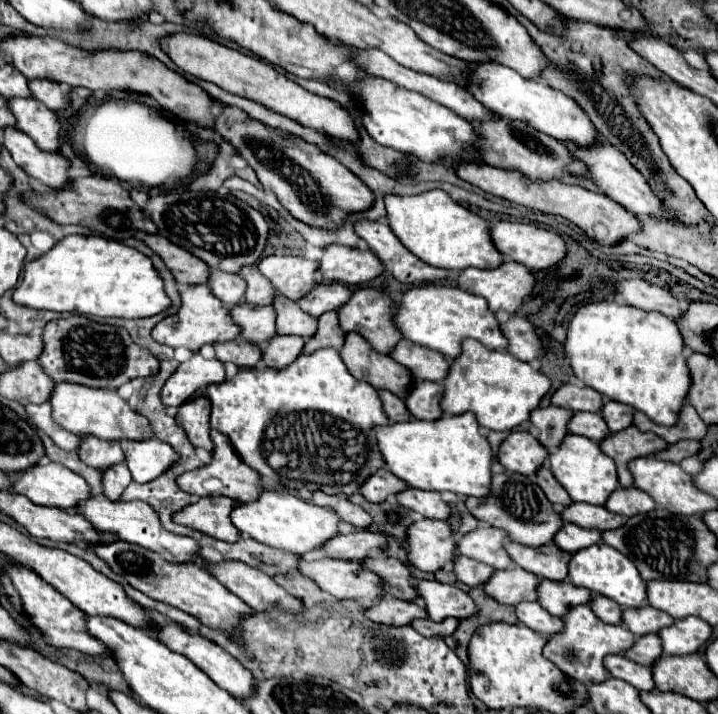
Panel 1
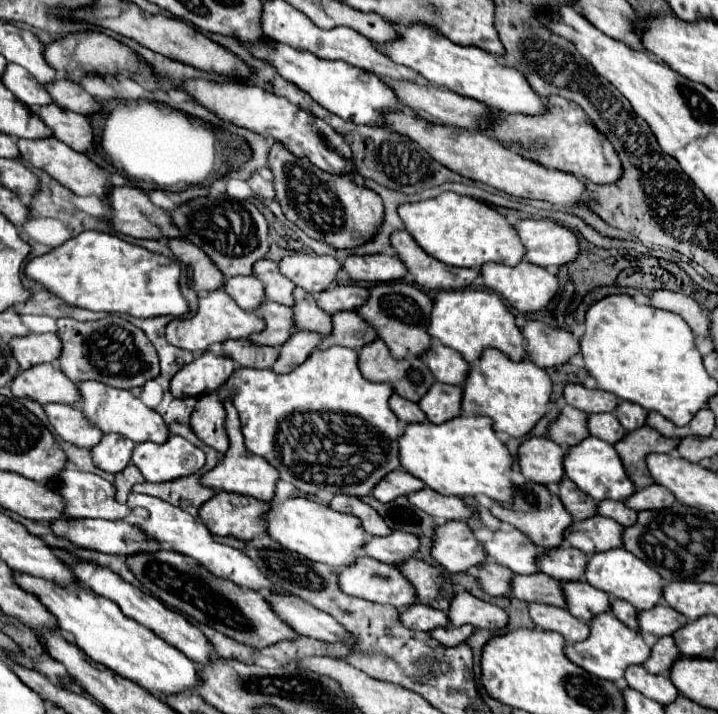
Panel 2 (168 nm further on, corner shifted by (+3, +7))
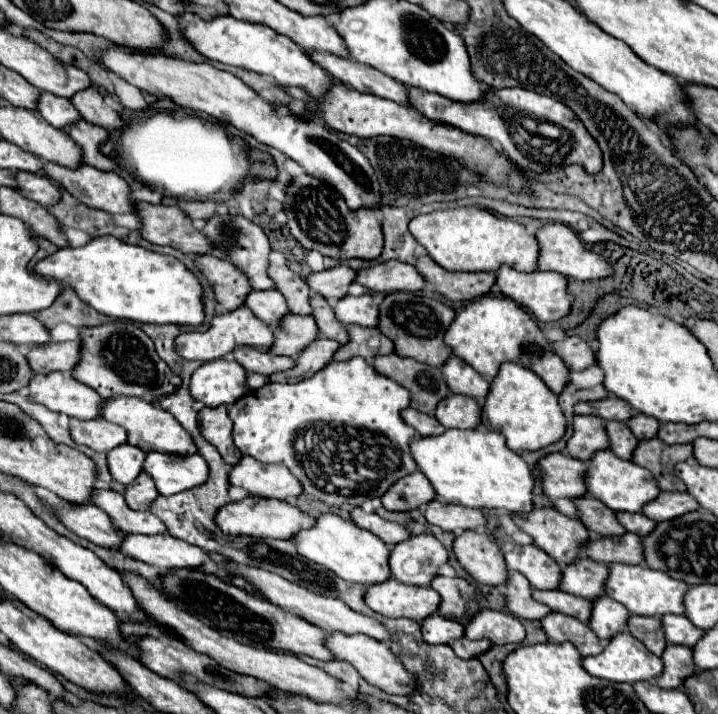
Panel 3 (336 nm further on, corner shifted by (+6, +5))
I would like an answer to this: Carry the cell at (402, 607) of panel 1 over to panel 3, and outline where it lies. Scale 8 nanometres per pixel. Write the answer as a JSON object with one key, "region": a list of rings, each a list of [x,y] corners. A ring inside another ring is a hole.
{"region":[[[436,614],[428,616],[428,620],[422,622],[422,636],[428,640],[428,644],[452,644],[464,636],[464,626],[456,620],[448,620]]]}

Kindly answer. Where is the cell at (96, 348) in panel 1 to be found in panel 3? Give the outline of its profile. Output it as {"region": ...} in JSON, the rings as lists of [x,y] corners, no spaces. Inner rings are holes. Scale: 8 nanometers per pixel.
{"region":[[[110,322],[96,328],[84,328],[82,362],[72,374],[78,382],[94,388],[104,400],[114,396],[138,396],[154,402],[158,396],[174,394],[182,380],[156,354],[154,342],[134,322]]]}

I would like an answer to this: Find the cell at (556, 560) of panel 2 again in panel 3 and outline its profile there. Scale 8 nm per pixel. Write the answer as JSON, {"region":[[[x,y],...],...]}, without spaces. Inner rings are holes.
{"region":[[[578,558],[574,564],[564,568],[562,586],[560,590],[566,590],[568,594],[596,600],[604,596],[604,584],[608,580],[608,566],[594,562],[590,558]]]}

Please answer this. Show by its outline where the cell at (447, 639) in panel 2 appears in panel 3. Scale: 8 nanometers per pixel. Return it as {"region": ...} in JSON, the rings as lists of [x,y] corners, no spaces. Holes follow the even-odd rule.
{"region":[[[460,638],[456,642],[452,642],[452,650],[456,652],[456,656],[468,660],[468,658],[478,658],[480,654],[488,652],[492,648],[492,644],[488,640],[468,640],[468,638]]]}

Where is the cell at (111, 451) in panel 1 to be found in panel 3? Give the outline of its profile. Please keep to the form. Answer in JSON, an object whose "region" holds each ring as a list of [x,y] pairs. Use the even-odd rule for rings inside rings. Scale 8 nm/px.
{"region":[[[122,444],[122,446],[114,448],[112,452],[108,452],[108,468],[118,482],[128,486],[142,472],[144,458],[146,458],[146,452],[142,452],[140,448]]]}

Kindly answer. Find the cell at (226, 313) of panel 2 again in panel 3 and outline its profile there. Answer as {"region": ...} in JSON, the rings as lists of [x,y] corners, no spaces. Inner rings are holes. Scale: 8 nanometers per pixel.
{"region":[[[246,306],[236,310],[236,312],[228,312],[228,314],[218,314],[212,320],[212,328],[206,332],[186,332],[180,334],[176,338],[176,352],[182,358],[188,360],[202,360],[202,362],[212,362],[218,360],[222,356],[226,356],[228,352],[232,352],[236,346],[252,346],[252,348],[260,348],[260,350],[270,350],[274,342],[274,332],[268,324],[264,324],[262,320],[258,320]]]}

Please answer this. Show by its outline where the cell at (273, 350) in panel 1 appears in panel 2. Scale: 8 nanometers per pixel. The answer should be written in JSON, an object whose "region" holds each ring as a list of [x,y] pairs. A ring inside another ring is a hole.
{"region":[[[295,332],[289,336],[289,340],[285,344],[279,346],[279,358],[273,364],[273,370],[279,374],[291,372],[295,366],[299,366],[301,362],[307,360],[307,354],[311,354],[311,350],[317,348],[321,334],[315,332]]]}

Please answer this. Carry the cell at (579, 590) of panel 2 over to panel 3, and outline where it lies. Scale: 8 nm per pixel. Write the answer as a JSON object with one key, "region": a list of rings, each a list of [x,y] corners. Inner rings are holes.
{"region":[[[602,596],[600,600],[592,602],[592,618],[590,618],[590,628],[596,632],[600,640],[612,640],[618,632],[624,632],[628,626],[630,612],[618,604],[616,600]]]}

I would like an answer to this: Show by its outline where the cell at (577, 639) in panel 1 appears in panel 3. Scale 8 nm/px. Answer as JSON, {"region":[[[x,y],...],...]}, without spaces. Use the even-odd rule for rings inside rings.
{"region":[[[628,632],[616,634],[600,656],[588,656],[582,664],[596,678],[630,684],[654,680],[664,670],[662,660],[652,656],[652,652],[648,652],[644,644]]]}

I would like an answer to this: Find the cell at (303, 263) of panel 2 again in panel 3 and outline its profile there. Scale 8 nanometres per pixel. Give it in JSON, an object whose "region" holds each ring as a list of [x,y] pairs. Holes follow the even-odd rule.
{"region":[[[348,266],[330,268],[324,272],[312,272],[308,276],[310,290],[322,294],[328,302],[338,302],[348,294],[348,286],[356,280],[356,272]]]}

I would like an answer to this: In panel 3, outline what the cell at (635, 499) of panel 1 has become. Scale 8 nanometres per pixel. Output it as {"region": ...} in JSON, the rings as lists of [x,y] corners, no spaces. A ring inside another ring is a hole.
{"region":[[[662,492],[656,500],[648,502],[642,512],[656,522],[664,522],[664,520],[680,518],[698,508],[700,504],[692,500],[692,496],[688,496],[686,492]]]}

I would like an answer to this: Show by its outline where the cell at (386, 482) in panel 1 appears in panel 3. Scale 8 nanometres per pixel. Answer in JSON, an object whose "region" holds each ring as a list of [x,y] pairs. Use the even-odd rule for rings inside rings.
{"region":[[[414,472],[412,476],[400,478],[382,498],[386,510],[392,512],[408,512],[416,510],[436,498],[436,492],[430,480],[422,472]]]}

